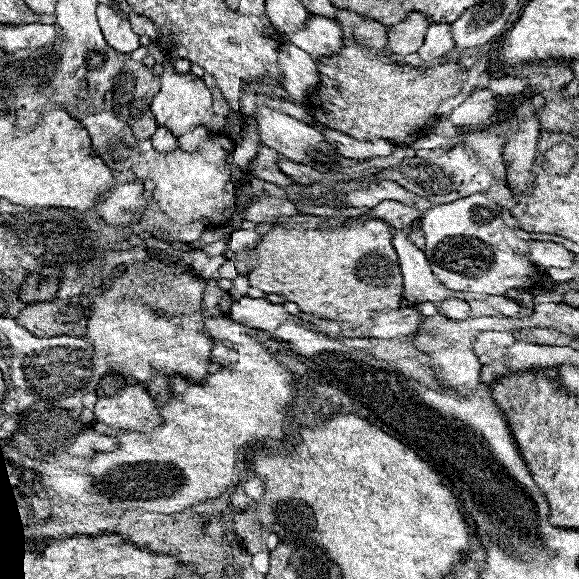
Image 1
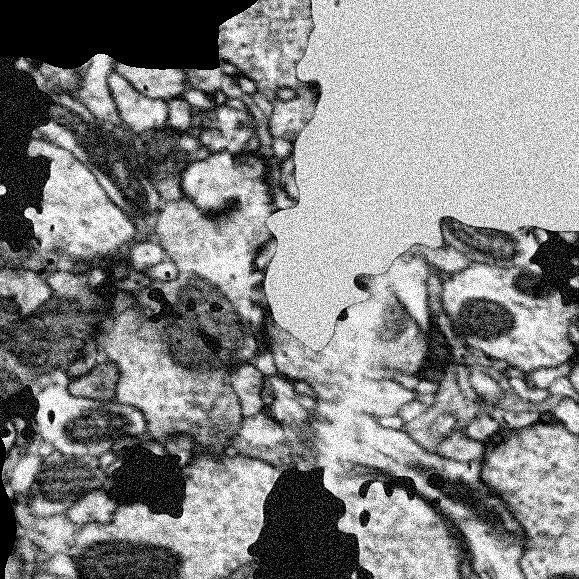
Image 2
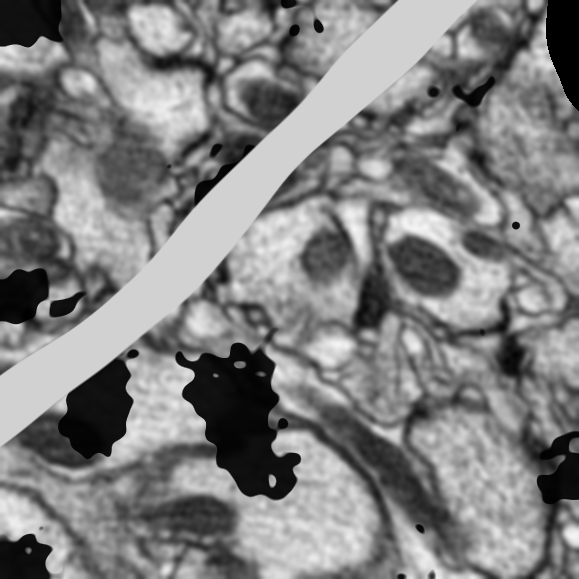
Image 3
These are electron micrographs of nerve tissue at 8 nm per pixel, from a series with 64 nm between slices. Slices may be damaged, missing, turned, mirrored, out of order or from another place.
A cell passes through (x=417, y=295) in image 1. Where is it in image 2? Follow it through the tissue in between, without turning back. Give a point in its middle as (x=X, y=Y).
(x=408, y=278)

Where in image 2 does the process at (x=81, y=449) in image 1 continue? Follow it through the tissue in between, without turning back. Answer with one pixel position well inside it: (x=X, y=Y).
(x=97, y=506)

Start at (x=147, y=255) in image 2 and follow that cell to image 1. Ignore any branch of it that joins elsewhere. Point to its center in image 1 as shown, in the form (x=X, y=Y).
(x=120, y=204)

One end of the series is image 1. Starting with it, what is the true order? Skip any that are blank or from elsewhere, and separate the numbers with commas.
1, 3, 2

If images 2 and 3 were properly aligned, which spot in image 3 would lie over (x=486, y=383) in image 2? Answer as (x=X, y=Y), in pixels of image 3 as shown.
(x=416, y=342)

